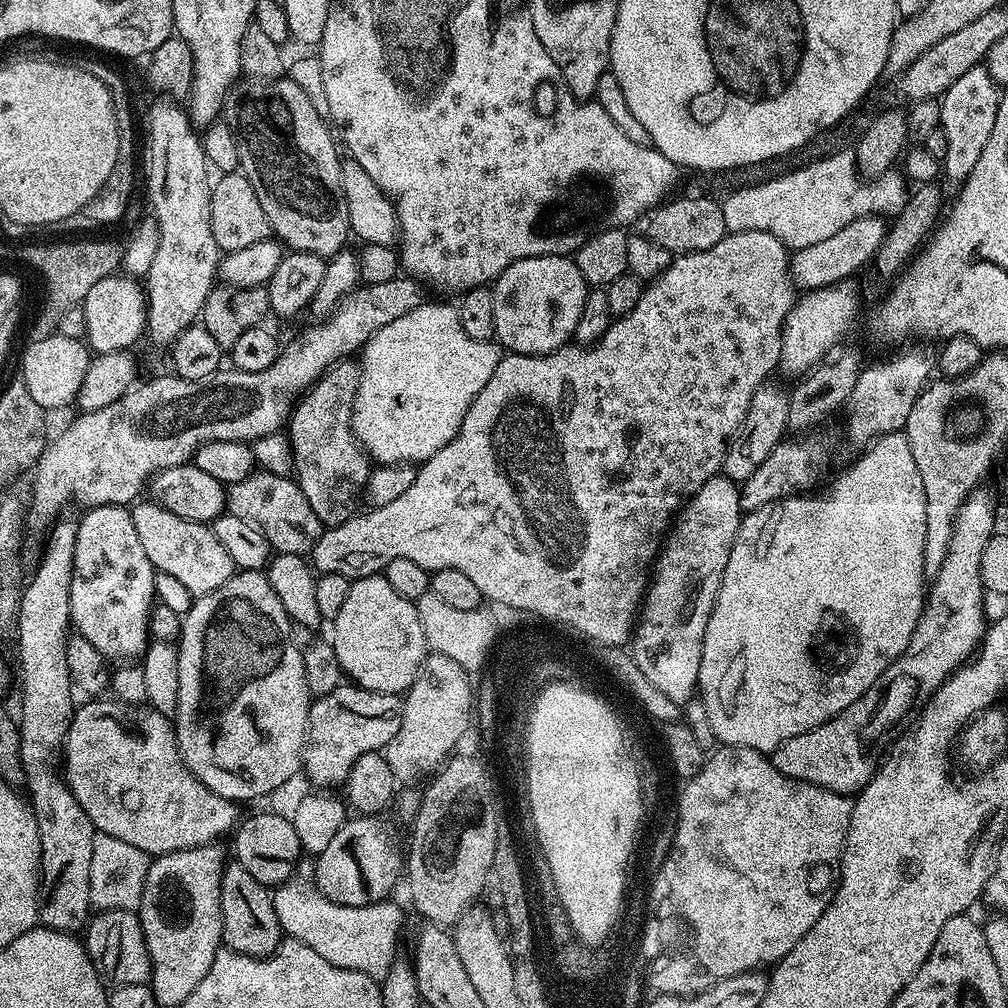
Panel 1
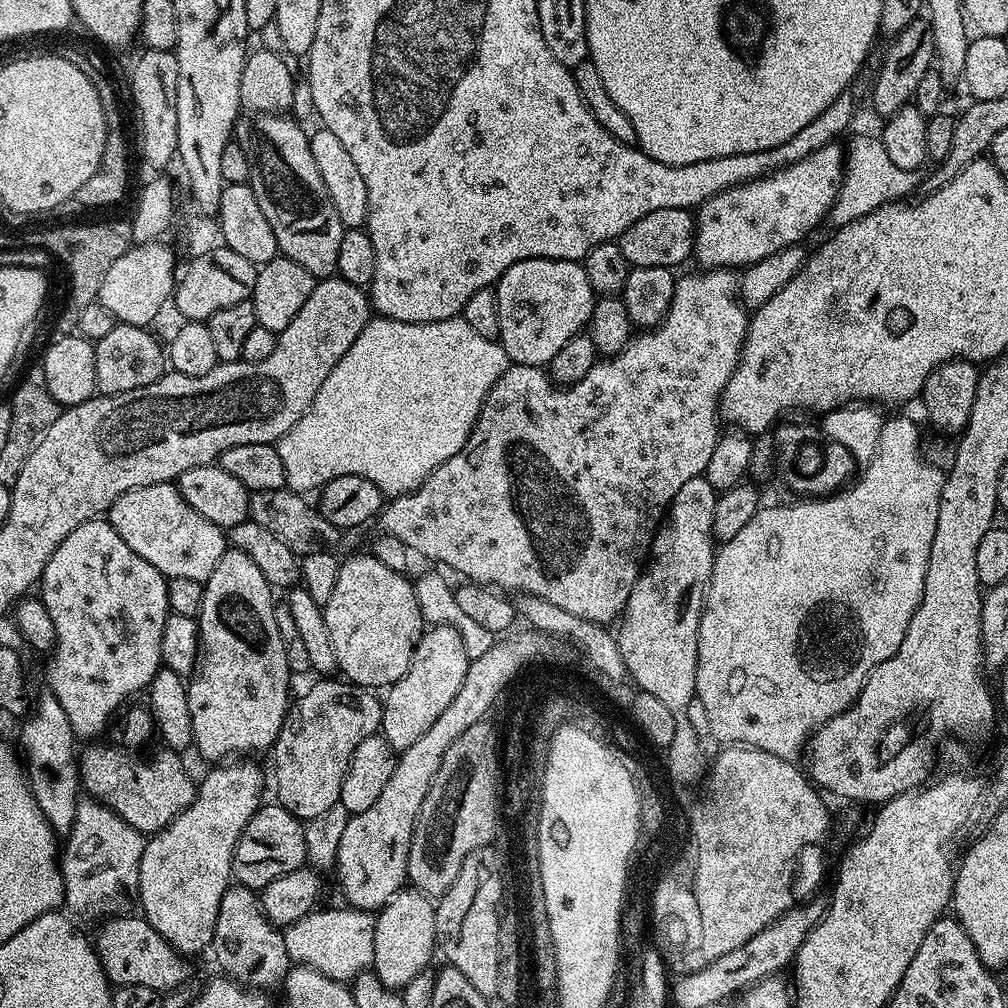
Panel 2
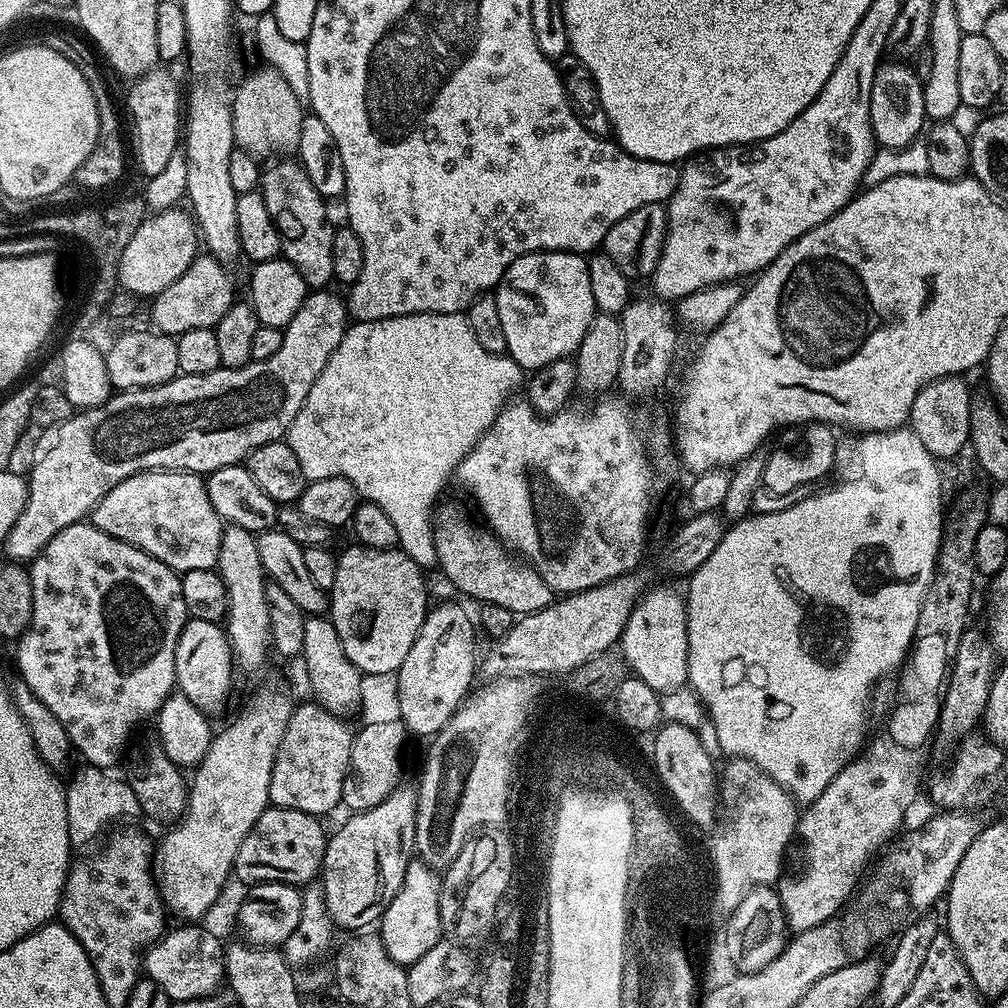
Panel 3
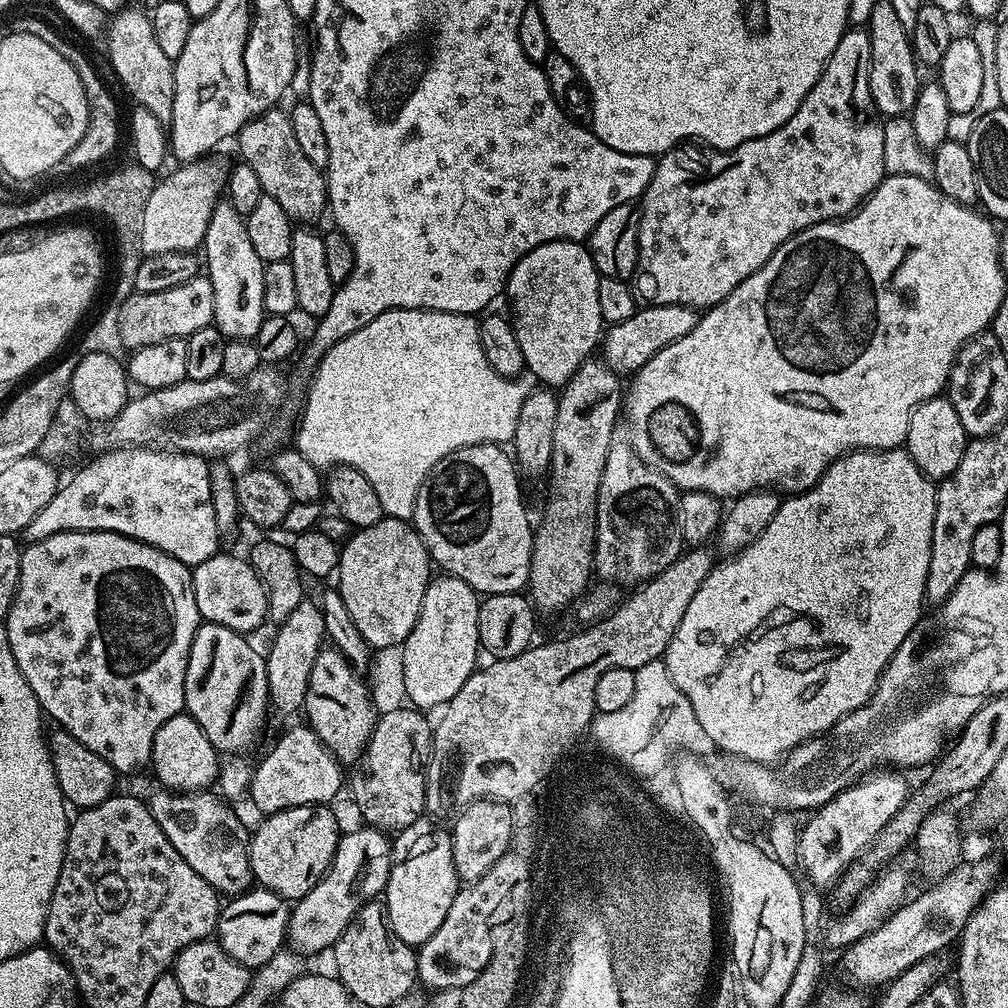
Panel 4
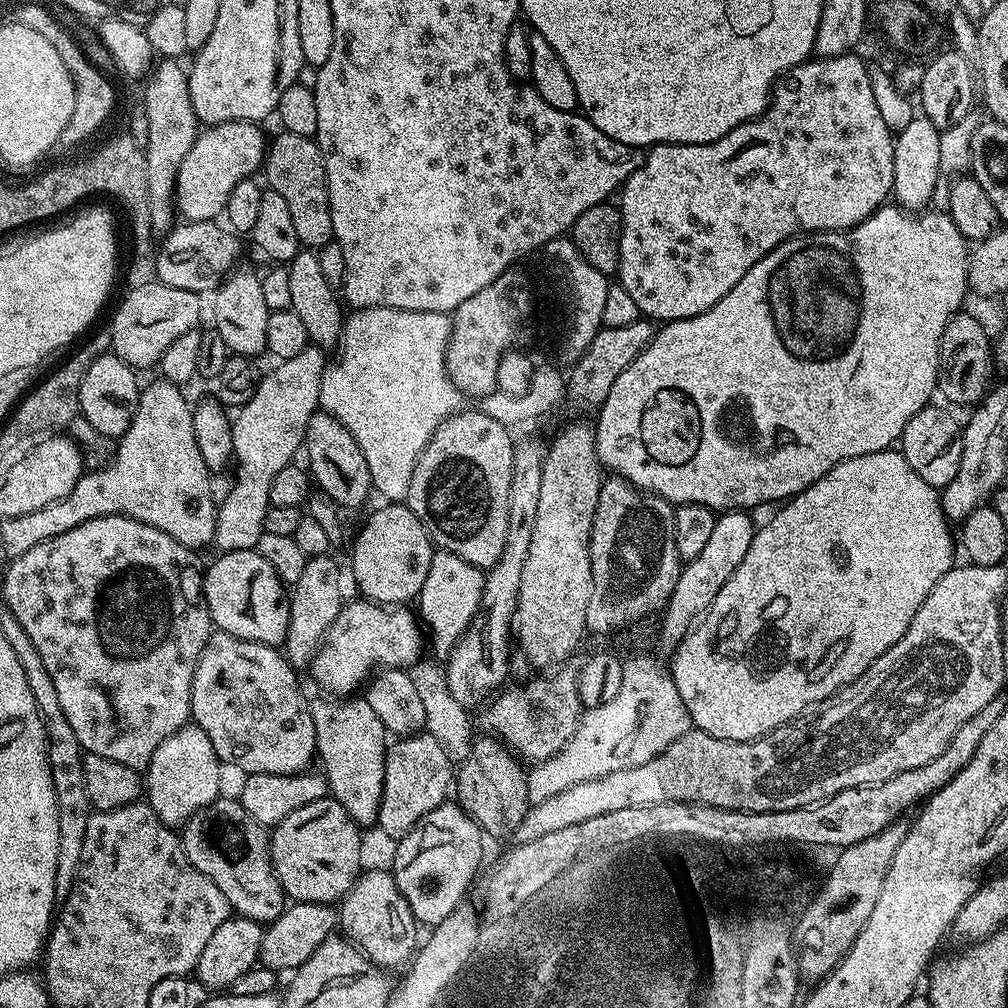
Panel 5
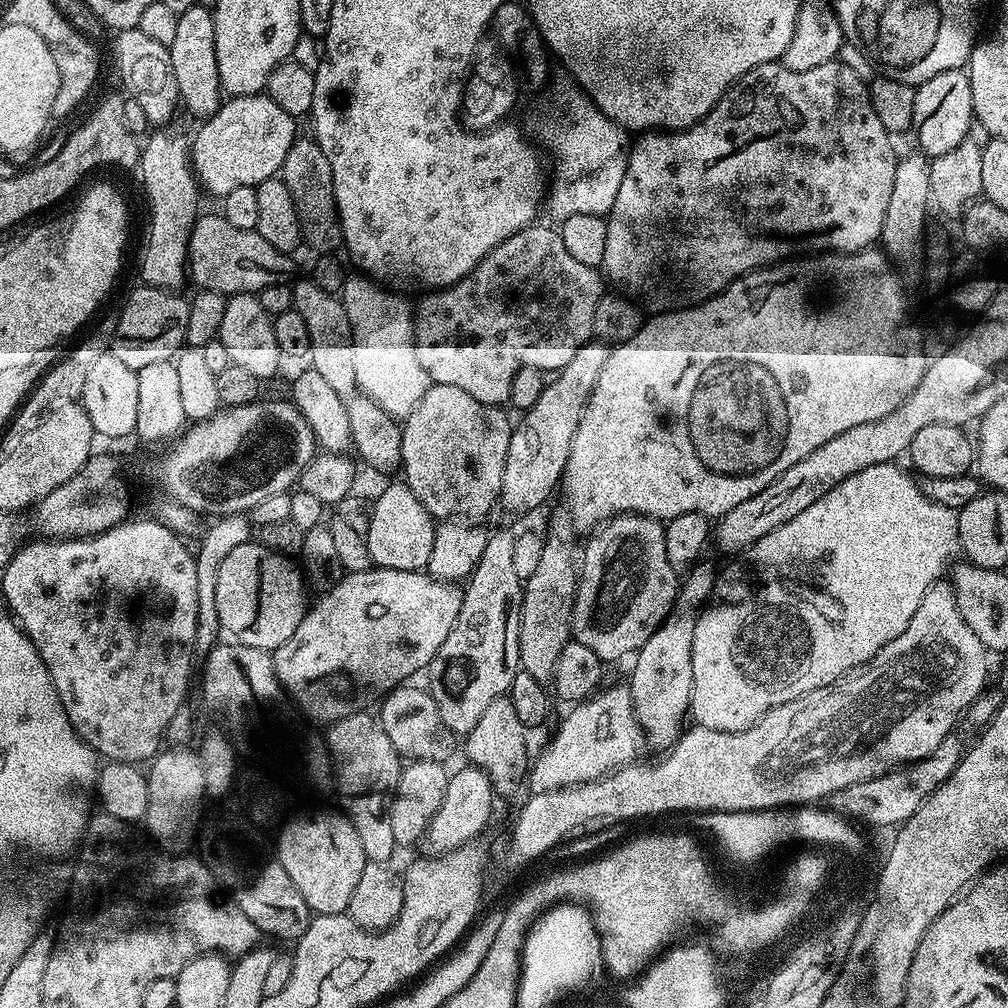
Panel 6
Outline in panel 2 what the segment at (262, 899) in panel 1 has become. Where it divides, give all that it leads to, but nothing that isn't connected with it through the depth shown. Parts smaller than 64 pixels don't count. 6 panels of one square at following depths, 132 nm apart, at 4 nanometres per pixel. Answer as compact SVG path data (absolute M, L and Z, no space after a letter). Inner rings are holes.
M236 882L222 894L210 952L216 955L225 977L249 990L279 989L290 971L284 933L266 918L260 897L253 889Z

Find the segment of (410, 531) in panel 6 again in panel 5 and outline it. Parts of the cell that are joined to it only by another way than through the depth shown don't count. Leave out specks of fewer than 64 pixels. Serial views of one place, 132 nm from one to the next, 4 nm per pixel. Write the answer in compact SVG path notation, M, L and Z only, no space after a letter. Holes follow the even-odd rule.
M388 502L383 506L366 516L360 533L351 541L352 576L363 599L385 606L404 606L409 603L407 600L415 601L420 595L422 582L426 582L430 570L434 545L407 503Z

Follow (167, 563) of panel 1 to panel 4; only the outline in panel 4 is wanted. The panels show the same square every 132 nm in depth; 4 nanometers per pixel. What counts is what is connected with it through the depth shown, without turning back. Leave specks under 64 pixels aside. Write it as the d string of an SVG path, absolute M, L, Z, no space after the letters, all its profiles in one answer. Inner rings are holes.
M114 448L105 453L105 456L90 461L85 468L78 469L63 486L57 488L54 498L50 498L34 518L30 518L22 533L25 541L50 538L63 532L117 532L154 546L189 566L206 562L206 558L216 555L222 540L214 522L209 461L205 457L159 448Z

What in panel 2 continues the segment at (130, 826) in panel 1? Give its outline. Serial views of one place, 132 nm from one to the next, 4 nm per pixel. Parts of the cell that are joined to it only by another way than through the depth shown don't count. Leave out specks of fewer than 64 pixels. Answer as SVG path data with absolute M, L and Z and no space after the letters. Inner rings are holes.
M92 742L78 756L80 782L91 799L101 802L114 814L121 816L134 830L143 834L163 832L194 802L197 781L184 769L181 757L171 750L163 750L149 760L131 756L123 747L111 748L104 742Z

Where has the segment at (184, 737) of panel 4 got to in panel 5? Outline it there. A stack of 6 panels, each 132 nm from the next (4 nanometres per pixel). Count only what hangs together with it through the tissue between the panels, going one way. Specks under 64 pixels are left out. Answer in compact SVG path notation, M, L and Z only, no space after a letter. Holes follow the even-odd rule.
M195 722L183 724L174 730L174 734L170 734L170 738L166 738L166 742L162 742L162 746L158 746L158 750L154 750L154 758L150 758L146 769L146 802L163 824L183 826L195 812L214 803L221 795L220 771L220 759L216 757L214 746L210 746L210 738L206 738L206 730L199 728Z

